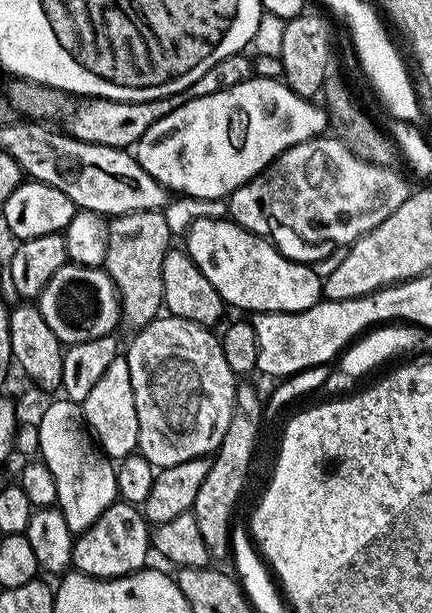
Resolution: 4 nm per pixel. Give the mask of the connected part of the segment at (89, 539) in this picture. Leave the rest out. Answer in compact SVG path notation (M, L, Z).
M115 500L102 511L96 522L72 543L71 568L91 577L125 577L138 573L149 564L150 526L143 512L135 505Z

